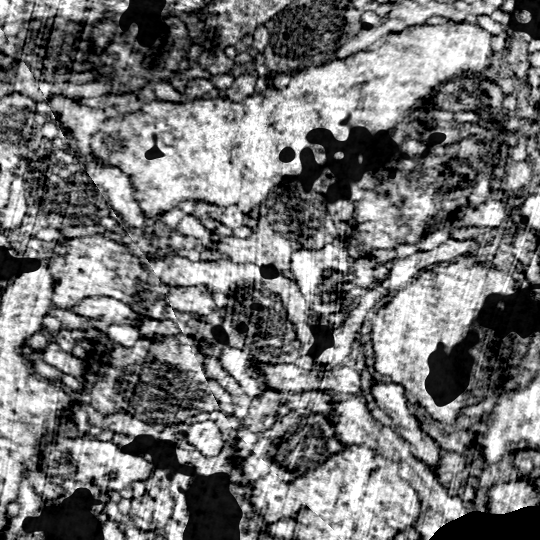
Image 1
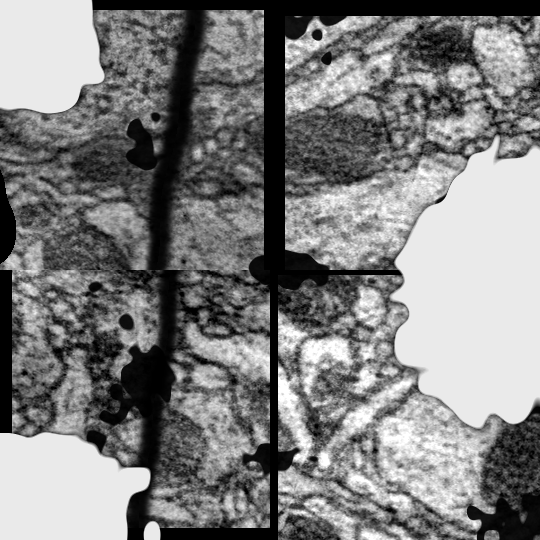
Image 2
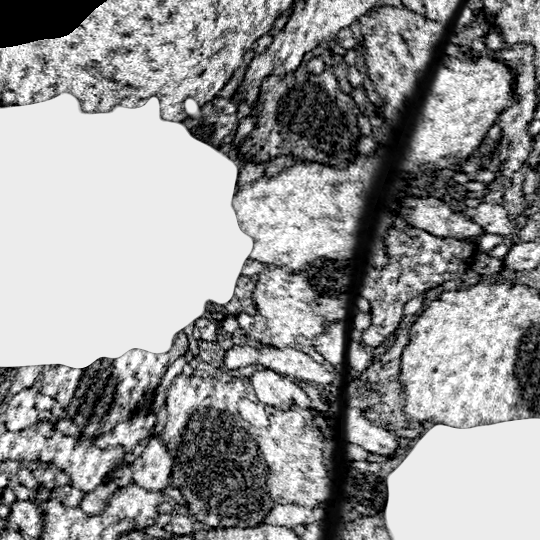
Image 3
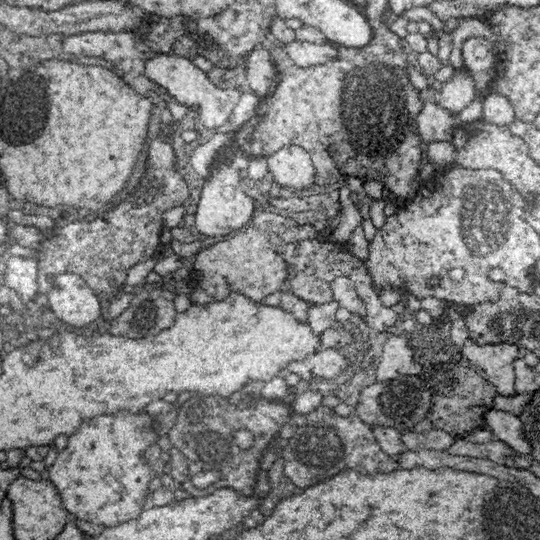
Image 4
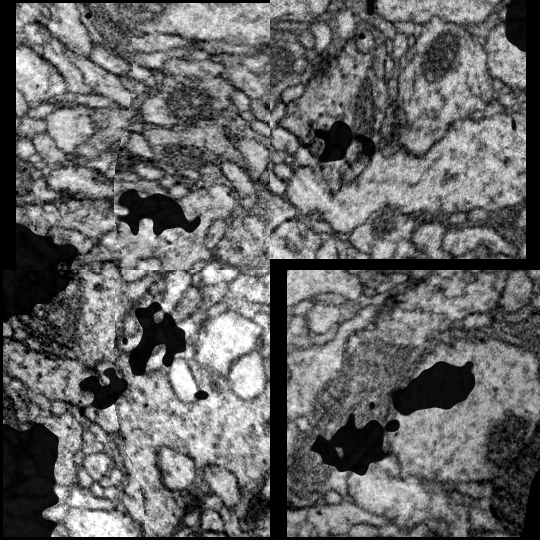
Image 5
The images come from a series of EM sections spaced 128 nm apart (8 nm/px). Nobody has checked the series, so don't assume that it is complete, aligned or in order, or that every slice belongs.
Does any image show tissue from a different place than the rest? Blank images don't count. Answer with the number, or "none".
none

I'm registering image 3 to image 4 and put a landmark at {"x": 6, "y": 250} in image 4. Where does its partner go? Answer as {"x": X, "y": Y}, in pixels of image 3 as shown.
{"x": 519, "y": 242}

